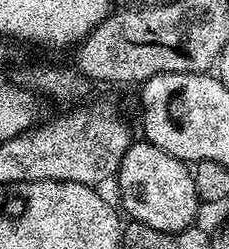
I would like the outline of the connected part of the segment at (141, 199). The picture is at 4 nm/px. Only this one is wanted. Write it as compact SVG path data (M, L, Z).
M146 141L132 142L131 147L121 157L117 184L122 210L127 210L126 218L143 223L158 231L184 231L196 222L195 214L201 208L201 200L193 185L191 167L183 160L157 149L157 145Z

